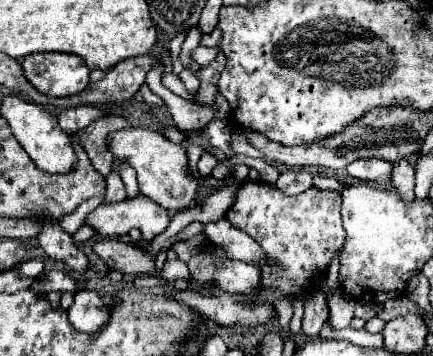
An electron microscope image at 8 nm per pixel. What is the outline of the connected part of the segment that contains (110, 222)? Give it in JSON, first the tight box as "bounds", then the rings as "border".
{"bounds":[85,195,169,241],"border":[[[139,195],[119,203],[103,203],[87,215],[85,223],[103,237],[121,237],[129,229],[137,227],[143,233],[143,241],[153,241],[169,225],[169,215],[151,199]]]}

